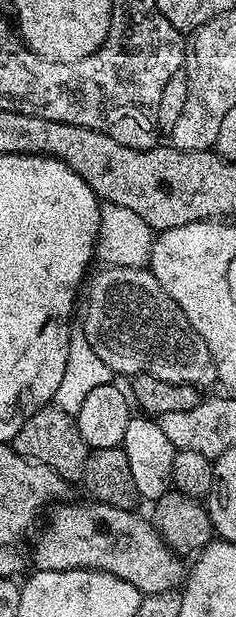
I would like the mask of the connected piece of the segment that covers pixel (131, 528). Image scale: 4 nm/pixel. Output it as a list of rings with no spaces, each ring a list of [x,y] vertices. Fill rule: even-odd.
[[[102,504],[91,506],[75,506],[64,514],[55,518],[55,523],[48,530],[47,535],[34,545],[33,562],[40,570],[100,570],[106,574],[117,576],[133,588],[139,590],[140,595],[170,594],[182,587],[188,573],[188,567],[183,567],[184,559],[168,546],[167,541],[155,531],[154,525],[147,522],[135,510],[122,510]]]

